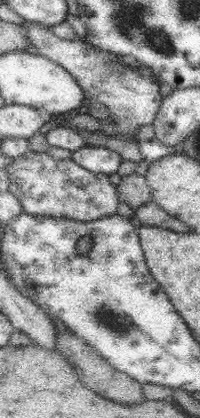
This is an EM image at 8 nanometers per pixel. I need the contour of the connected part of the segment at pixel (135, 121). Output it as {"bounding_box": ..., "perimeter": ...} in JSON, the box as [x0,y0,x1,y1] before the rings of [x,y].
{"bounding_box":[22,23,163,142],"perimeter":[[[27,23],[29,26],[23,27],[22,24],[22,28],[26,31],[30,44],[34,44],[39,50],[39,54],[70,72],[82,87],[84,95],[104,105],[110,111],[112,120],[98,122],[98,127],[102,127],[102,130],[98,129],[96,133],[105,136],[121,134],[124,139],[131,138],[138,142],[135,138],[135,130],[140,126],[152,125],[160,110],[163,100],[160,95],[160,82],[140,74],[138,69],[119,60],[118,55],[98,50],[86,40],[60,39],[48,27]]]}

